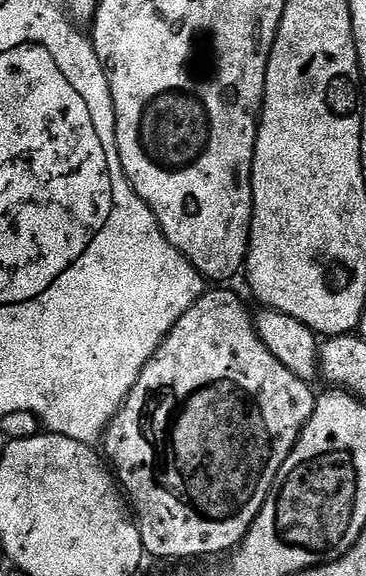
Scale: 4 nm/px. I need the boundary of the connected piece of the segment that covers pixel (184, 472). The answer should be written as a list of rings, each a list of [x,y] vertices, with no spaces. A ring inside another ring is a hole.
[[[204,290],[203,296],[179,318],[177,325],[173,325],[170,333],[163,338],[153,357],[149,357],[149,361],[141,369],[141,377],[137,377],[137,385],[133,385],[129,397],[115,414],[105,436],[105,455],[109,460],[110,470],[126,496],[135,524],[139,527],[143,550],[150,558],[152,555],[155,559],[195,559],[198,555],[219,555],[222,551],[230,552],[243,542],[257,513],[261,513],[265,505],[267,494],[271,492],[281,465],[285,465],[285,457],[289,457],[309,417],[313,417],[317,395],[316,392],[311,392],[311,386],[308,380],[289,373],[289,369],[285,369],[285,365],[281,365],[281,361],[277,361],[277,357],[273,357],[273,353],[265,349],[255,329],[252,312],[247,312],[246,305],[233,292]]]

